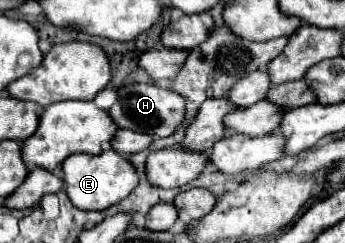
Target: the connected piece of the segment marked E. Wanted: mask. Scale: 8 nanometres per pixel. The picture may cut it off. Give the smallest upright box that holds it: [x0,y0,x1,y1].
[62,149,138,211]

